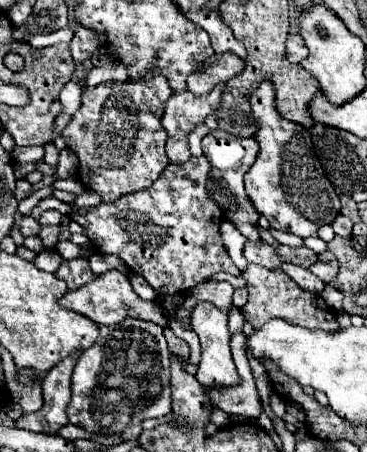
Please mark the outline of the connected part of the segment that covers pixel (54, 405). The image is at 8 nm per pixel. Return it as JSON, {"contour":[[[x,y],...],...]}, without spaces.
{"contour":[[[74,353],[68,359],[60,361],[42,379],[44,407],[38,413],[22,415],[18,419],[18,429],[56,435],[58,429],[68,423],[66,407],[68,407],[68,401],[70,401],[70,377],[72,377],[72,369],[74,369],[74,363],[76,363],[78,355],[80,353]]]}

